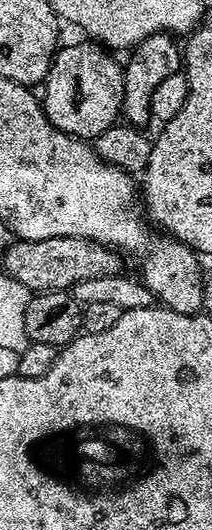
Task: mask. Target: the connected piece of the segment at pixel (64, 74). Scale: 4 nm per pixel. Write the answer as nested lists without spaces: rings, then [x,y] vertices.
[[[93,41],[81,42],[59,46],[54,52],[44,84],[46,96],[43,94],[40,102],[48,121],[52,121],[56,129],[83,141],[92,141],[104,133],[104,129],[119,122],[124,97],[124,67],[110,56],[113,54],[107,48]]]

